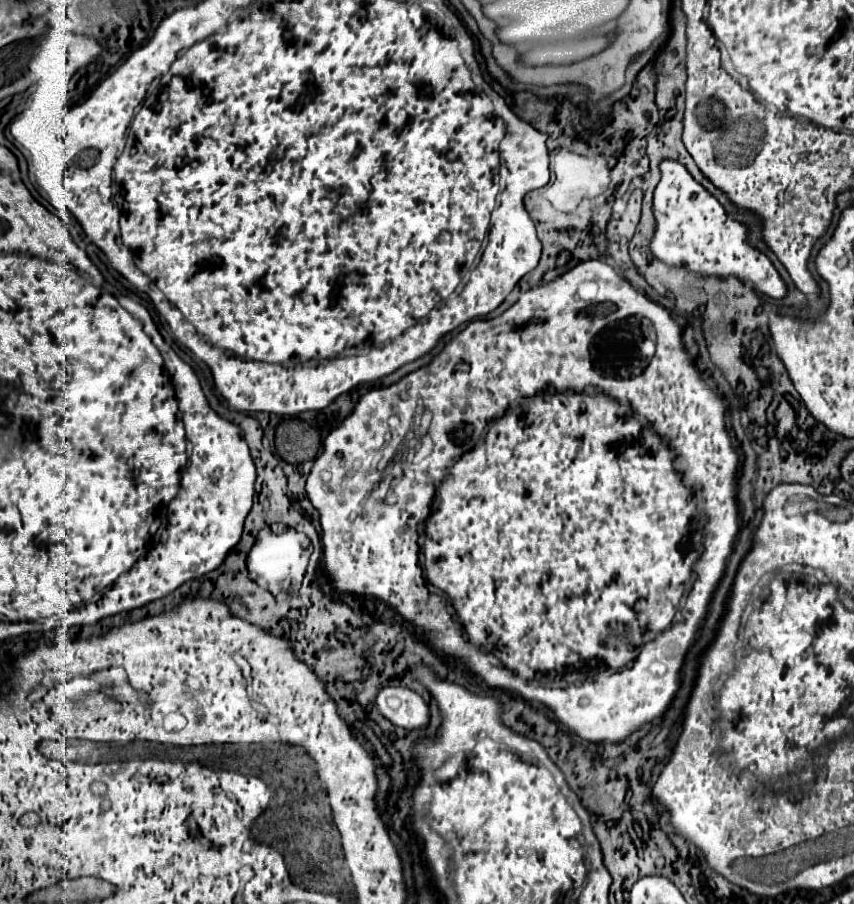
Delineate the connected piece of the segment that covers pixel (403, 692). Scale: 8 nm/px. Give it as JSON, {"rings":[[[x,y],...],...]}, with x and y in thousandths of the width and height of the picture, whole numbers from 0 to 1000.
{"rings":[[[447,761],[440,770],[440,781],[450,794],[473,808],[492,808],[504,801],[501,779],[480,761]]]}

